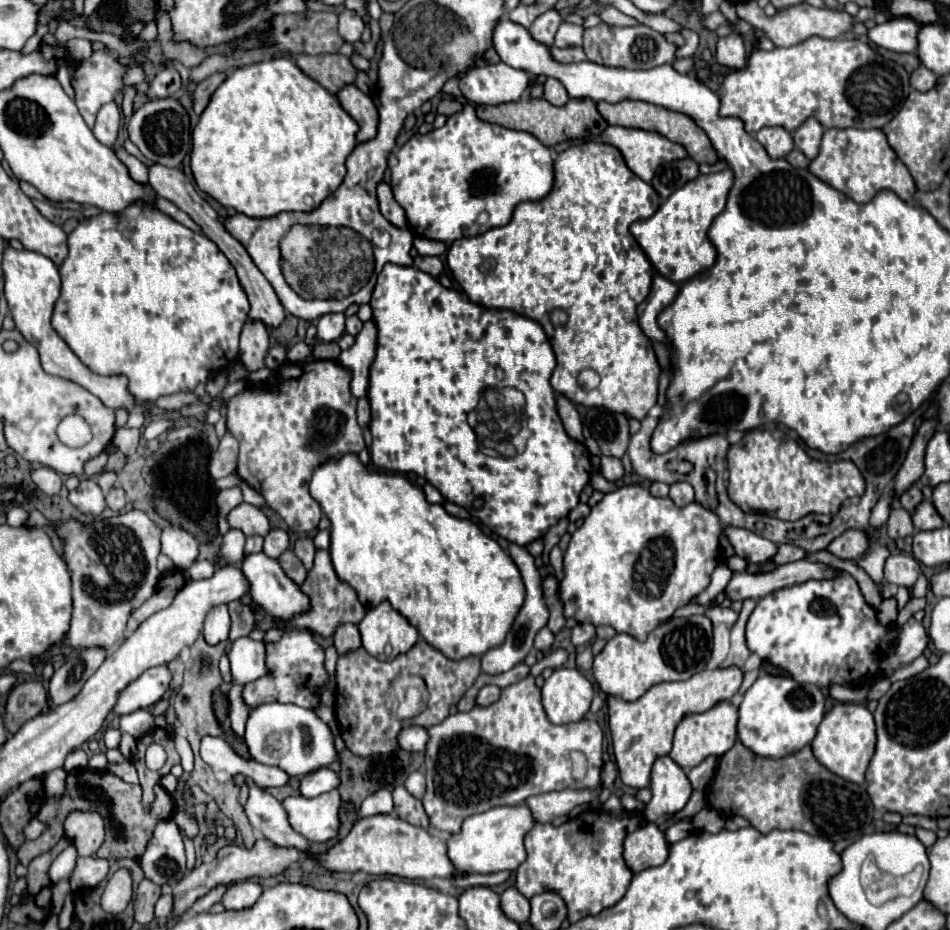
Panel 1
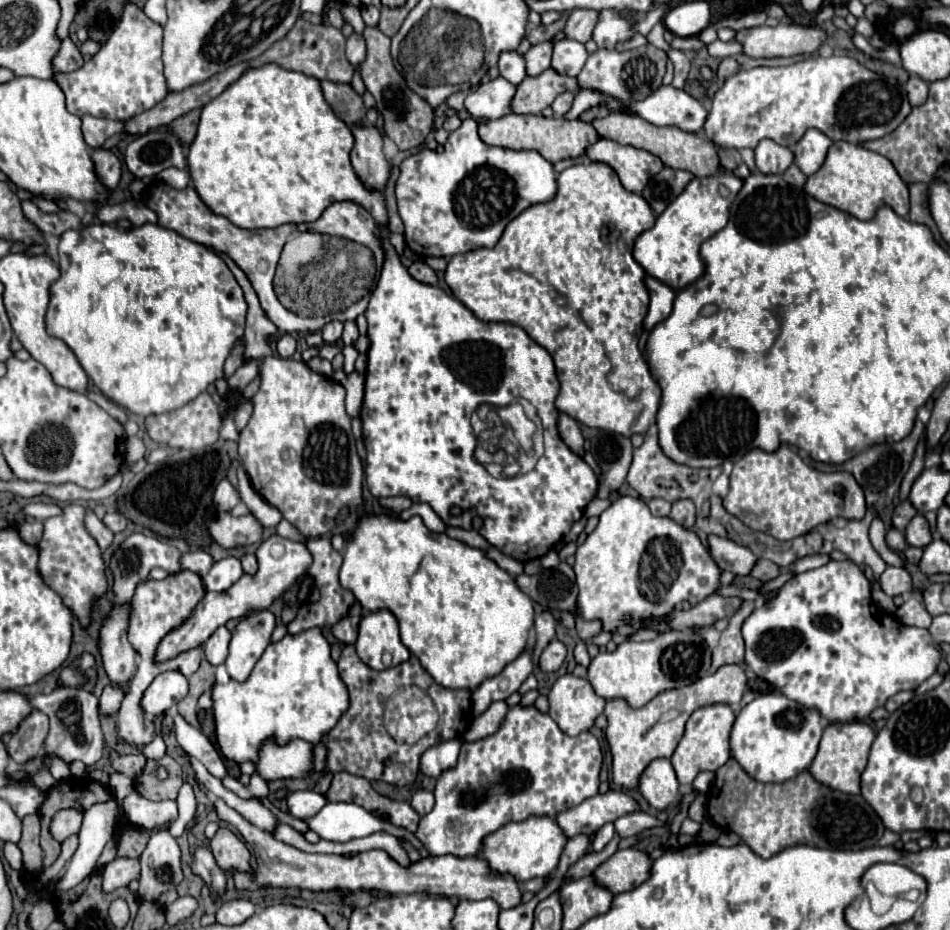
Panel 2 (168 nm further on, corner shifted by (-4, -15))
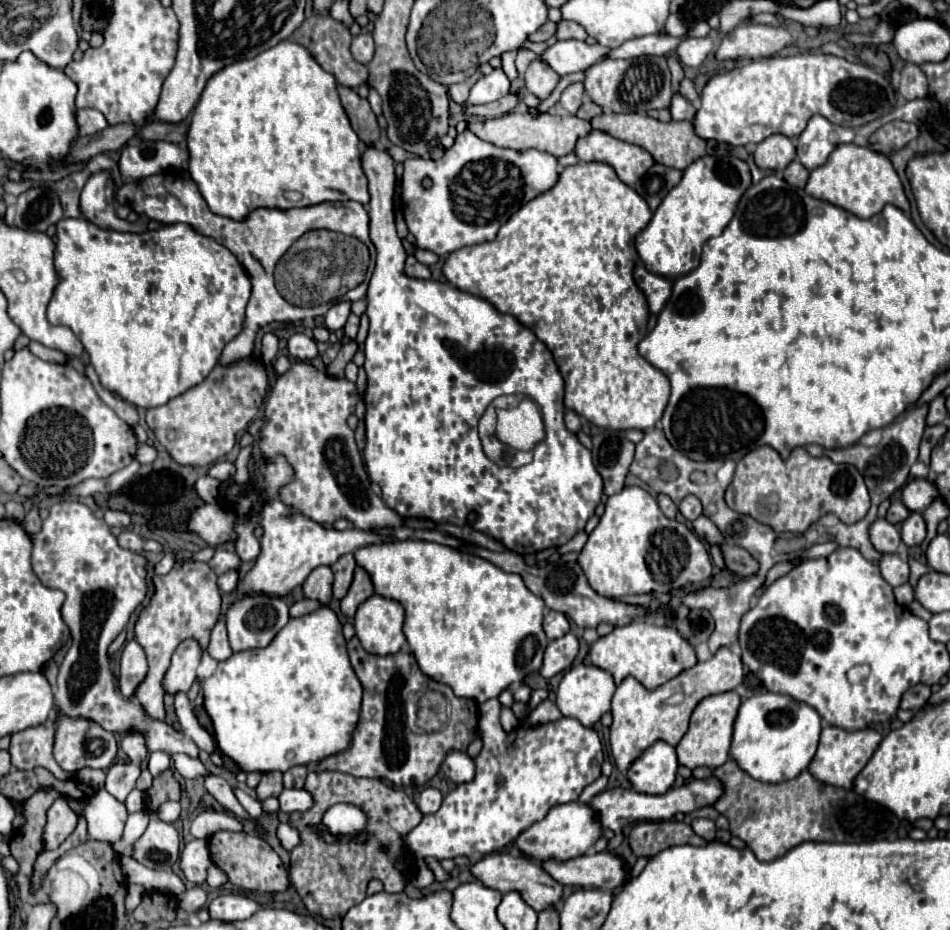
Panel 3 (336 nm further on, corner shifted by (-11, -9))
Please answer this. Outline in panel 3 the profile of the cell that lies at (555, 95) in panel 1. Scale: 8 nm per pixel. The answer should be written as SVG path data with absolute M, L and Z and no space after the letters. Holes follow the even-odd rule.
M571 83L569 87L565 87L565 89L563 89L561 99L559 99L559 105L561 105L567 113L575 115L575 113L577 113L577 109L581 107L583 99L585 99L583 83Z

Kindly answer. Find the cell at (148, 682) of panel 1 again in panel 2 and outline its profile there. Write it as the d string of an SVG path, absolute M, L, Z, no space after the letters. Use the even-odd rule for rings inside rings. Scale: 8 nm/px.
M178 671L160 673L144 691L142 711L146 711L146 715L152 717L162 715L172 705L176 705L186 693L188 693L188 681L182 673Z

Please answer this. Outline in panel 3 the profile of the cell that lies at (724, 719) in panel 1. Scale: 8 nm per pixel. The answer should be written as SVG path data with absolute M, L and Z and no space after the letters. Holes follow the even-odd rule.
M735 691L709 695L699 701L691 715L691 723L683 739L677 743L677 759L681 765L695 769L695 767L719 767L729 759L729 745L731 745L731 733L733 733L733 721L737 717L737 709L741 705L741 699Z

